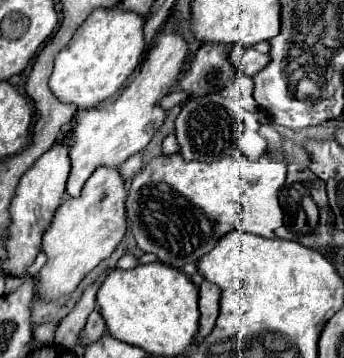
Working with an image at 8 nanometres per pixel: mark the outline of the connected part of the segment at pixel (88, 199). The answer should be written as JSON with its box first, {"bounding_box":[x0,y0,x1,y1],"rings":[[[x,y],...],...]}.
{"bounding_box":[34,166,126,300],"rings":[[[98,166],[94,174],[86,180],[78,198],[66,200],[54,214],[52,224],[44,232],[42,250],[48,260],[44,268],[34,276],[38,294],[42,298],[54,300],[58,296],[70,294],[80,280],[106,260],[126,234],[126,188],[124,178],[118,168]]]}

